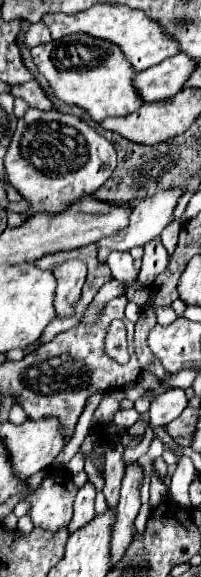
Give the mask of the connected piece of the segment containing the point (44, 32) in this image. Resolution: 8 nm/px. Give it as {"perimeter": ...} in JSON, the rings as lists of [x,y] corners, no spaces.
{"perimeter":[[[41,22],[41,24],[31,24],[29,26],[29,30],[25,32],[25,44],[29,46],[29,48],[33,48],[33,46],[39,46],[39,44],[47,44],[51,40],[51,36],[49,36],[49,28],[45,28],[45,24]]]}

